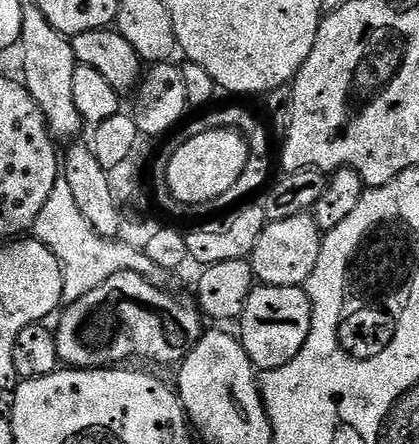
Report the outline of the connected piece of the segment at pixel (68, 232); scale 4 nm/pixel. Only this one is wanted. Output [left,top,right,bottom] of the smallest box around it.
[33,180,140,302]

